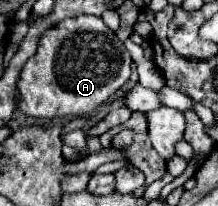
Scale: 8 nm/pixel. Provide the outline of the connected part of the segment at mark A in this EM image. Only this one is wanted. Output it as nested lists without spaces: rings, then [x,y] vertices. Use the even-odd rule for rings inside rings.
[[[68,18],[42,34],[38,52],[20,72],[20,100],[16,108],[30,118],[64,118],[94,112],[106,104],[128,80],[132,58],[124,42],[110,30],[102,18]]]

